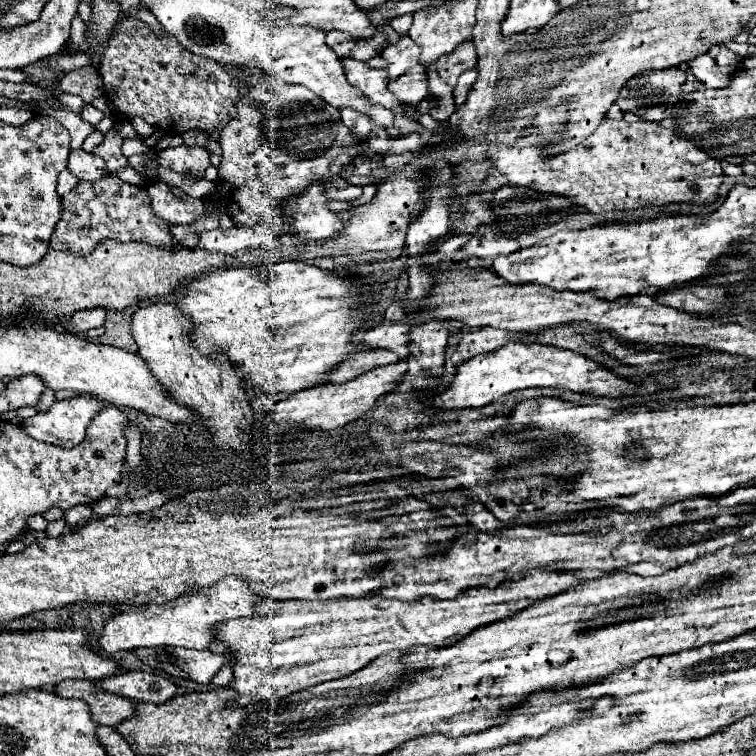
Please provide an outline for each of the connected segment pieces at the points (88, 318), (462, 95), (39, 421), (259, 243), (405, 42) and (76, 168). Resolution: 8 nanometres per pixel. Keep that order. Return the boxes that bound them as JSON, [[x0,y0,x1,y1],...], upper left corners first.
[[63,309,105,333],[455,67,477,105],[23,397,103,447],[199,225,279,253],[381,35,421,81],[69,149,105,181]]

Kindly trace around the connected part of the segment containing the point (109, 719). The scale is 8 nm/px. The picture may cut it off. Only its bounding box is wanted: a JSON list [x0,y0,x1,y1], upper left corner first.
[53,681,137,725]

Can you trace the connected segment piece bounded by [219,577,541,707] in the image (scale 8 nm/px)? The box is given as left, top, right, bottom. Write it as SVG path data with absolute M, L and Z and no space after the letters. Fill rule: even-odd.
M513 577L507 581L503 581L496 588L488 588L483 585L468 587L454 599L442 600L433 599L431 597L423 597L423 599L409 601L409 603L399 601L399 599L382 597L340 597L327 600L279 600L277 601L277 609L275 609L275 611L271 611L271 613L267 613L267 615L255 615L255 617L247 617L247 619L227 621L227 623L219 625L219 639L221 639L223 643L227 643L227 647L229 647L231 651L235 651L235 653L237 653L237 661L235 661L235 665L233 665L233 681L231 681L231 685L229 685L229 687L233 687L233 689L239 693L239 697L235 700L236 704L239 705L239 707L245 707L245 705L249 704L247 703L247 700L255 697L260 701L269 699L283 699L283 697L287 697L287 695L291 695L291 693L303 691L303 689L313 687L313 685L317 685L317 683L325 683L325 681L333 681L333 679L341 679L341 677L355 673L357 669L365 667L365 665L367 665L367 663L371 663L373 659L376 659L377 657L392 650L402 650L419 645L431 645L431 643L435 643L435 645L437 645L437 643L439 643L439 645L445 645L445 643L455 643L457 639L461 639L461 637L465 637L467 633L471 633L475 627L479 627L479 625L483 625L483 623L492 623L504 619L505 617L511 616L518 611L527 608L535 601L541 600L529 599L529 597L515 597L515 591L509 587L509 581L513 581ZM301 663L303 663L303 673L297 673L297 669L299 669L299 665L301 665Z

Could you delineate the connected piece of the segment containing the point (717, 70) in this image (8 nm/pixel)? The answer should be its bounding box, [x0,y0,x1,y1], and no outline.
[687,55,733,87]

